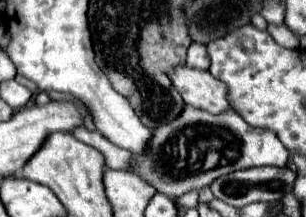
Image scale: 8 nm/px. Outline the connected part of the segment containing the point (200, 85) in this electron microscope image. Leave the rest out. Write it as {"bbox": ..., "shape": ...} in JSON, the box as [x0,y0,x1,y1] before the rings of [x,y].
{"bbox":[170,67,232,113],"shape":[[[176,67],[170,73],[174,87],[180,91],[182,99],[198,109],[210,113],[222,113],[232,109],[226,95],[226,85],[214,79],[208,71],[196,71],[190,67]]]}

